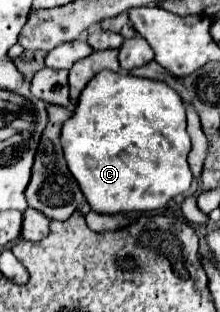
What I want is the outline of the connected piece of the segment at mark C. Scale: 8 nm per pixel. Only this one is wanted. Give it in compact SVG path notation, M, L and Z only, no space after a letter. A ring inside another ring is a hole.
M98 72L82 90L74 116L62 128L62 148L90 208L100 214L154 212L192 184L186 108L164 82Z

